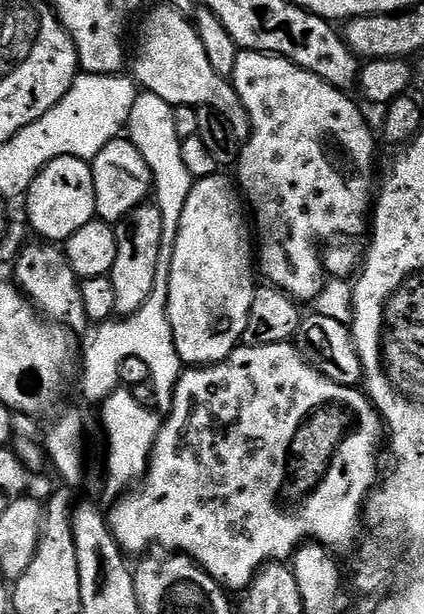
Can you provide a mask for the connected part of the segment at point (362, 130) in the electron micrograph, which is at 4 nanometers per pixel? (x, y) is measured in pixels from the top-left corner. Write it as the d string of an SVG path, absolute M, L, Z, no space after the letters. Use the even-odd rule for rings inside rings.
M240 50L239 55L237 56L237 64L233 68L233 72L230 76L230 81L233 83L235 87L235 91L237 92L237 96L241 100L241 104L245 104L245 112L249 116L249 120L251 121L251 135L247 137L246 142L242 143L241 149L239 151L239 160L237 163L237 171L239 170L239 178L237 177L237 186L241 191L242 197L245 199L246 205L249 207L250 213L253 215L253 238L257 243L257 270L260 275L263 274L268 283L270 285L276 286L282 294L287 294L289 297L294 298L296 302L300 304L310 303L313 299L316 298L319 293L323 291L323 283L325 281L325 271L323 269L323 256L321 253L321 245L319 246L319 241L322 238L327 238L326 240L335 240L342 236L347 240L355 240L355 237L358 234L366 235L369 230L369 219L373 214L373 199L377 194L377 174L375 178L375 134L371 131L371 126L369 123L363 119L363 114L361 111L355 107L355 102L351 99L351 96L348 96L344 91L338 90L337 88L333 88L329 85L325 80L321 80L321 76L317 76L313 72L309 72L305 68L301 68L297 64L293 64L288 58L280 58L277 54L262 54L261 52L257 52L256 50Z

